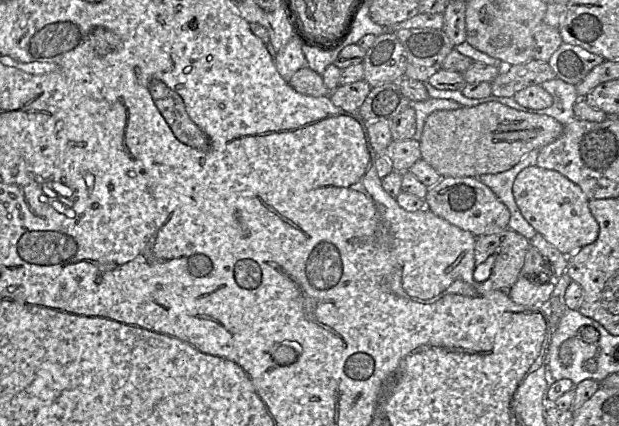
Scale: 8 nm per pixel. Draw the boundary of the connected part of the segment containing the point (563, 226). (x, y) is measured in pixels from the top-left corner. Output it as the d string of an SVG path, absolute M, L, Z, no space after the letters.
M538 166L526 167L515 178L512 190L522 216L564 255L571 255L597 240L599 224L589 209L589 199L578 185L559 172Z

